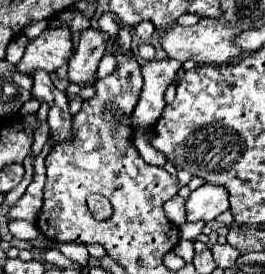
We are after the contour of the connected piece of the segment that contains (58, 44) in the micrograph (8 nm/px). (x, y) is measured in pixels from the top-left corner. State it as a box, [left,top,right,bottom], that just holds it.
[16,24,72,74]

